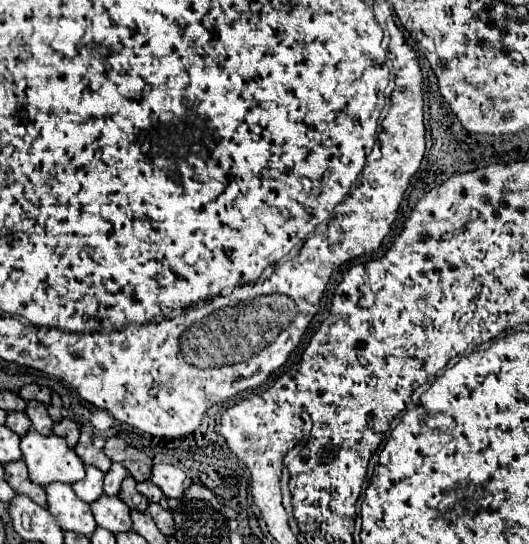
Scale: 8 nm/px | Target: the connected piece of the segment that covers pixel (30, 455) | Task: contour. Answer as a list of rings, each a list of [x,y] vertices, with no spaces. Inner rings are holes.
[[[29,431],[21,439],[23,461],[29,467],[29,477],[47,487],[49,483],[77,483],[85,477],[85,465],[73,449],[67,447],[63,437],[41,437],[37,431]]]

